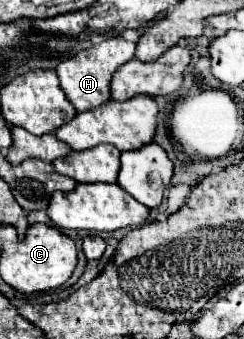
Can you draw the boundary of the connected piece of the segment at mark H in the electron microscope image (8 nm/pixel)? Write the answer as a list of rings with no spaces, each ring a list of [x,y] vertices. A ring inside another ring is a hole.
[[[115,35],[115,37],[99,39],[95,45],[75,53],[69,59],[61,59],[55,71],[57,71],[59,85],[61,85],[63,93],[65,93],[65,97],[73,103],[73,107],[77,111],[89,111],[89,109],[95,109],[95,107],[107,103],[111,99],[109,83],[111,83],[113,71],[119,65],[133,59],[133,53],[135,53],[135,43],[123,39],[121,35]]]

